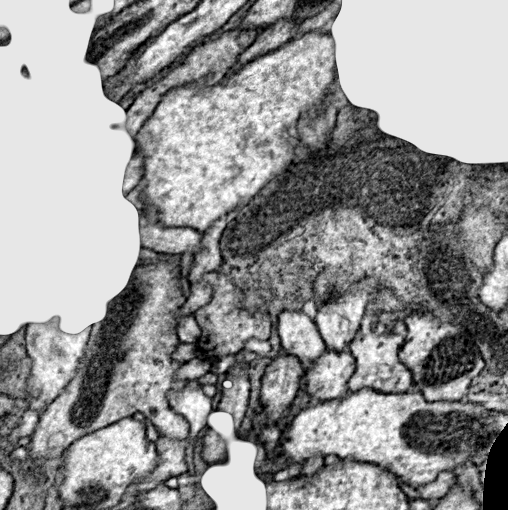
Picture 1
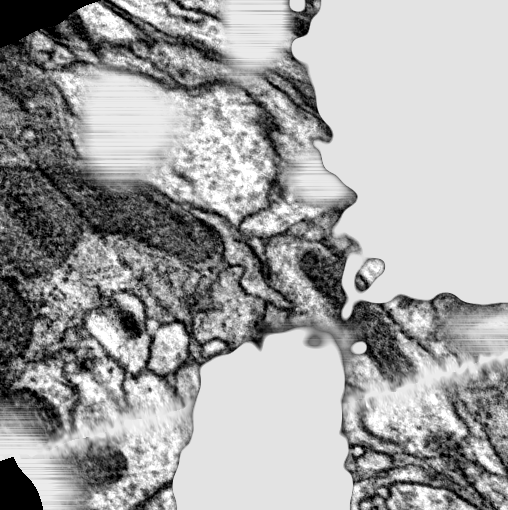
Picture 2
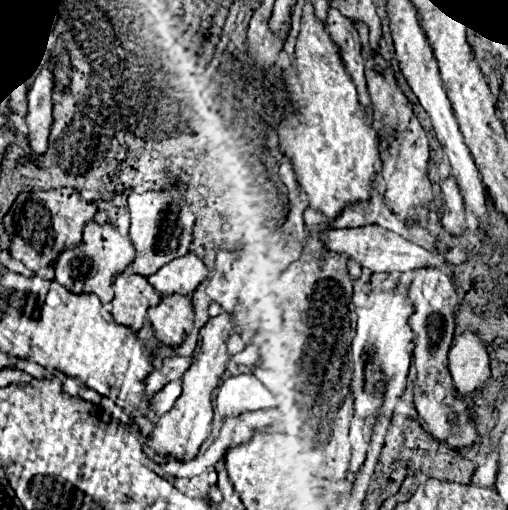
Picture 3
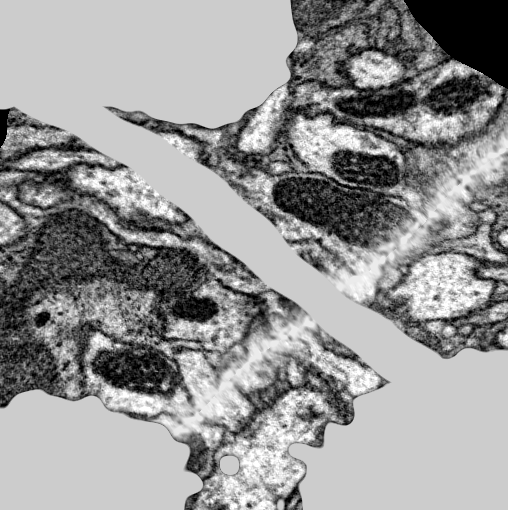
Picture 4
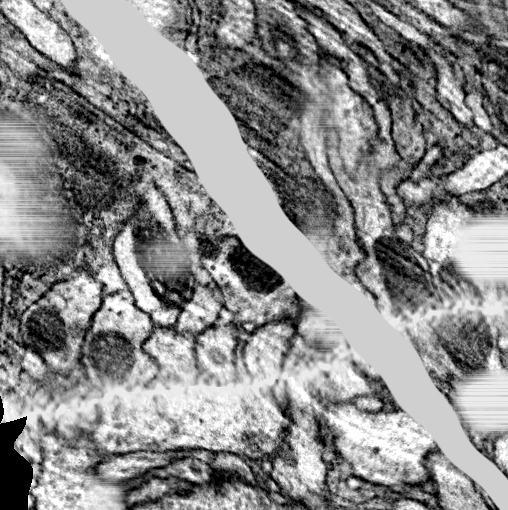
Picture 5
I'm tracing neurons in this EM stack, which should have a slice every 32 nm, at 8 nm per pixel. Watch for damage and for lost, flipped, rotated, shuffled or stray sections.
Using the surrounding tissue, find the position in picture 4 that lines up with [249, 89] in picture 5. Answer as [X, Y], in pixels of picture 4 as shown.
[56, 247]

